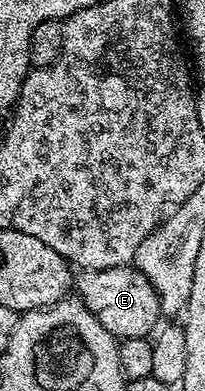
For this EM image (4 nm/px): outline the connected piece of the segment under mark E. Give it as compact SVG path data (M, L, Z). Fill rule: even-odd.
M133 265L102 270L79 271L74 288L81 301L108 332L118 340L148 338L162 318L160 301L153 285Z

